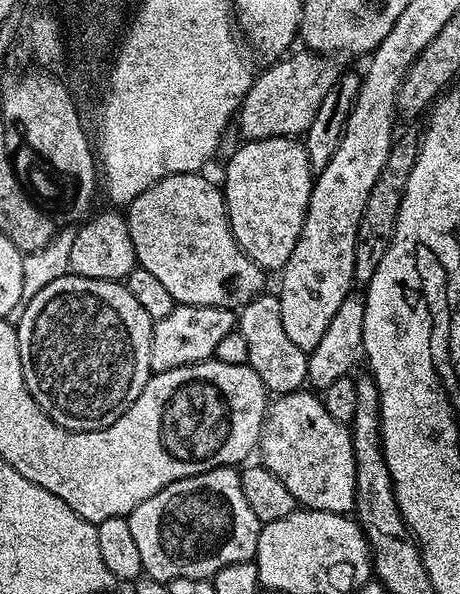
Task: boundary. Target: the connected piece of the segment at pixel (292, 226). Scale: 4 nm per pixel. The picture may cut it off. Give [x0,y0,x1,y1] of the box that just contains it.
[221,136,313,270]

